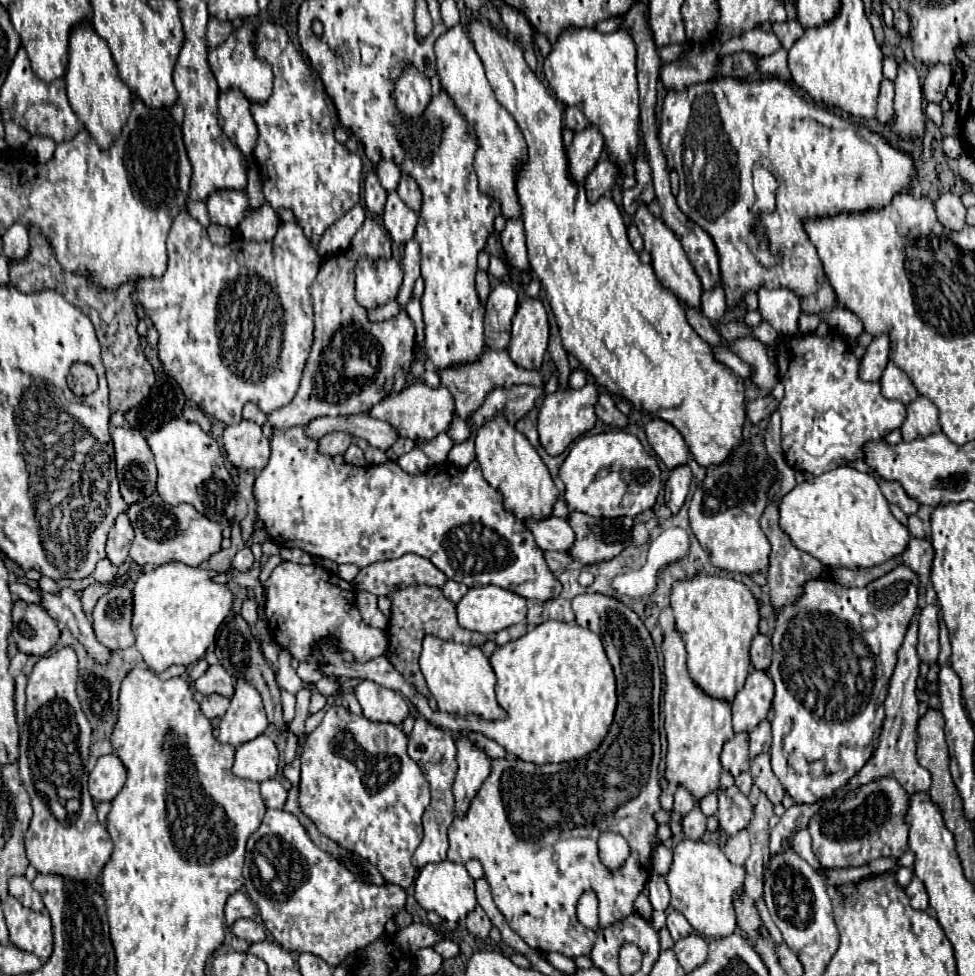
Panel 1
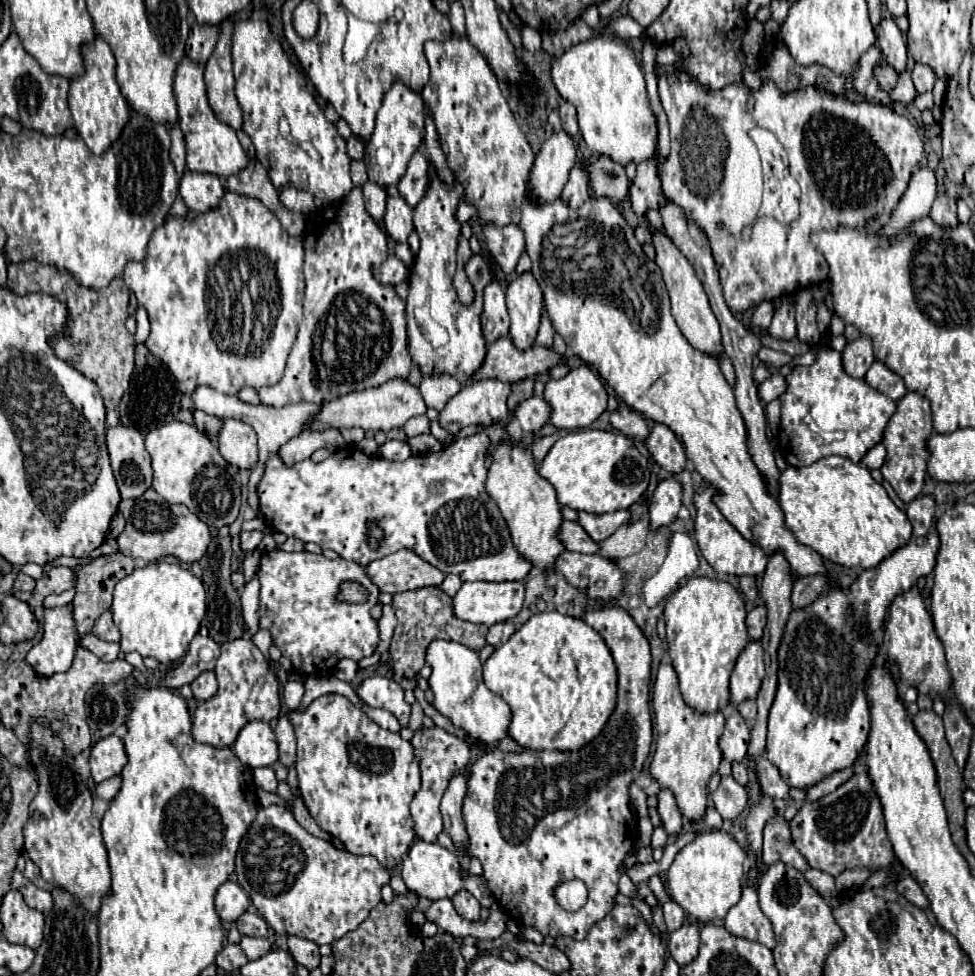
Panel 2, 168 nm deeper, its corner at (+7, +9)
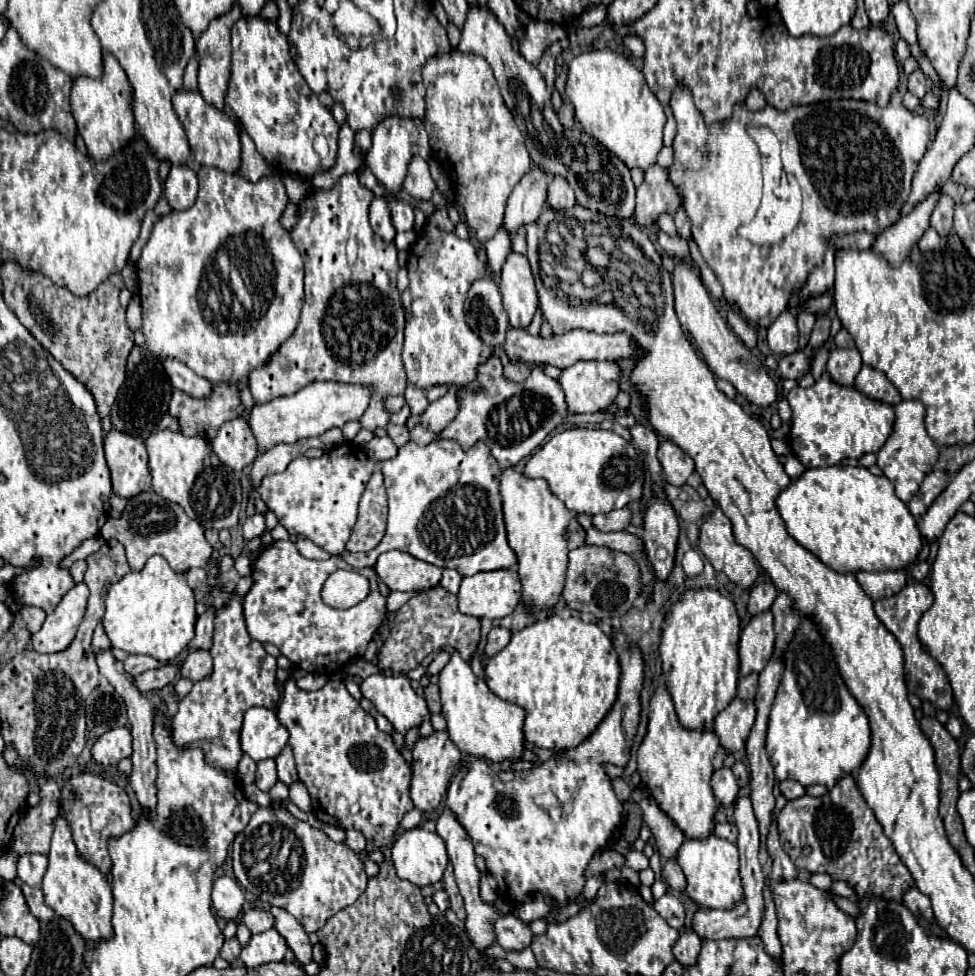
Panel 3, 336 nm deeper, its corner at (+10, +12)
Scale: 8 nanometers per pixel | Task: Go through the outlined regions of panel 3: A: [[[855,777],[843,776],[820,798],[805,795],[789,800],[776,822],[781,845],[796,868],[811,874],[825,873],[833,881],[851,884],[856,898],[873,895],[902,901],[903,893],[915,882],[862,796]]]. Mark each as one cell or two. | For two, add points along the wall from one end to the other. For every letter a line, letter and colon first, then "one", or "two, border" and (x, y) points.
A: one

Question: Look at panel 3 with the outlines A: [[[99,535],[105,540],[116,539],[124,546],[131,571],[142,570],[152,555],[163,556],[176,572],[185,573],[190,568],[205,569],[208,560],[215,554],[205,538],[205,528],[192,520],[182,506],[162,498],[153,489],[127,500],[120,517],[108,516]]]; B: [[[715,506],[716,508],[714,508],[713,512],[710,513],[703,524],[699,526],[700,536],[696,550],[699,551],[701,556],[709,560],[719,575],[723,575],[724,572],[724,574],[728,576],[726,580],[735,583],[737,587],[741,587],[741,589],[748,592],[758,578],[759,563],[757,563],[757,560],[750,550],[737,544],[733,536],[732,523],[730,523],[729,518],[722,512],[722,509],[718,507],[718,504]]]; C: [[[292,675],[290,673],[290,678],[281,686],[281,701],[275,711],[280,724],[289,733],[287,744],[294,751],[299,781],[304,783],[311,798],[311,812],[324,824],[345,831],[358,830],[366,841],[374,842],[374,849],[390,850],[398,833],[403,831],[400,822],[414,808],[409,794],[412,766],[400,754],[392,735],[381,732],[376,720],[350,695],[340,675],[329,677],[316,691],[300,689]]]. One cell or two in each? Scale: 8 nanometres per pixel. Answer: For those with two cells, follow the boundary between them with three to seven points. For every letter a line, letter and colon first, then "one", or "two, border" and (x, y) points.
A: one
B: one
C: one

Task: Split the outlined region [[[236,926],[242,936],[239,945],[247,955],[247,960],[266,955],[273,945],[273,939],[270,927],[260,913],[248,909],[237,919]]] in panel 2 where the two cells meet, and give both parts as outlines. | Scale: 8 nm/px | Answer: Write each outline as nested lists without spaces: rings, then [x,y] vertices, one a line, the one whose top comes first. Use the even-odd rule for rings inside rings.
[[[248,909],[248,911],[243,913],[243,915],[237,919],[236,926],[241,936],[272,937],[267,921],[265,921],[260,913],[253,909]]]
[[[242,936],[239,945],[247,955],[247,960],[256,960],[266,955],[273,945],[272,942],[271,938]]]

